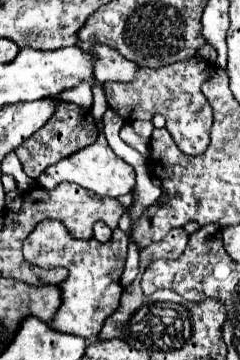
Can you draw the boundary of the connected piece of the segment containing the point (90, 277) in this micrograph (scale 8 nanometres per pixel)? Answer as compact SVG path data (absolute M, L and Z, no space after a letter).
M43 220L23 242L23 256L27 262L37 264L41 268L57 268L63 266L69 270L69 278L59 284L63 294L63 304L57 310L51 326L65 334L75 334L81 338L93 338L101 332L105 318L113 314L119 306L121 298L121 274L127 258L129 236L121 228L113 230L109 242L99 242L95 238L79 240L67 232L65 226L57 220Z

